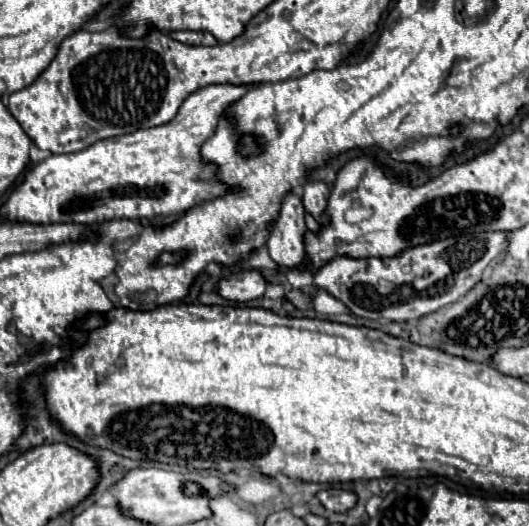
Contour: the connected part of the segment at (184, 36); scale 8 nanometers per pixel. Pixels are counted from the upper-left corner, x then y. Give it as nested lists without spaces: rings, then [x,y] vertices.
[[[173,31],[169,33],[171,39],[175,41],[181,41],[181,43],[187,43],[187,45],[215,45],[215,37],[211,33],[205,33],[205,31]]]

